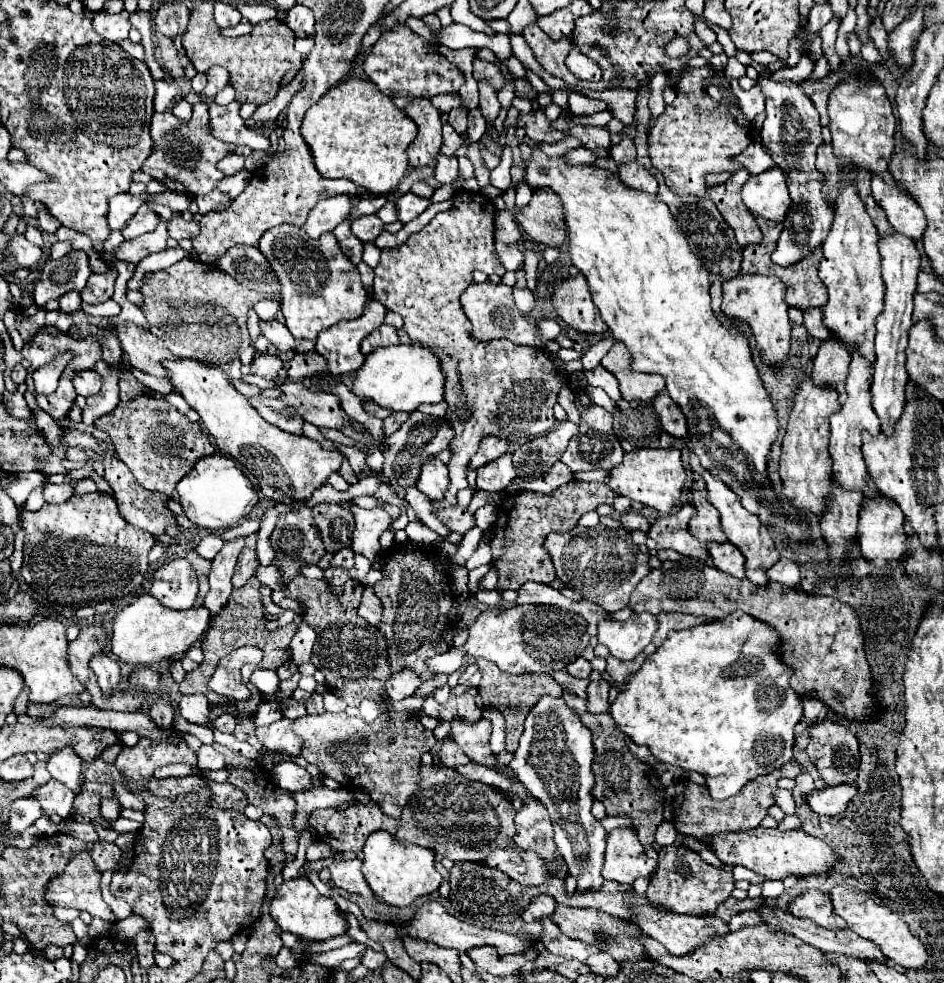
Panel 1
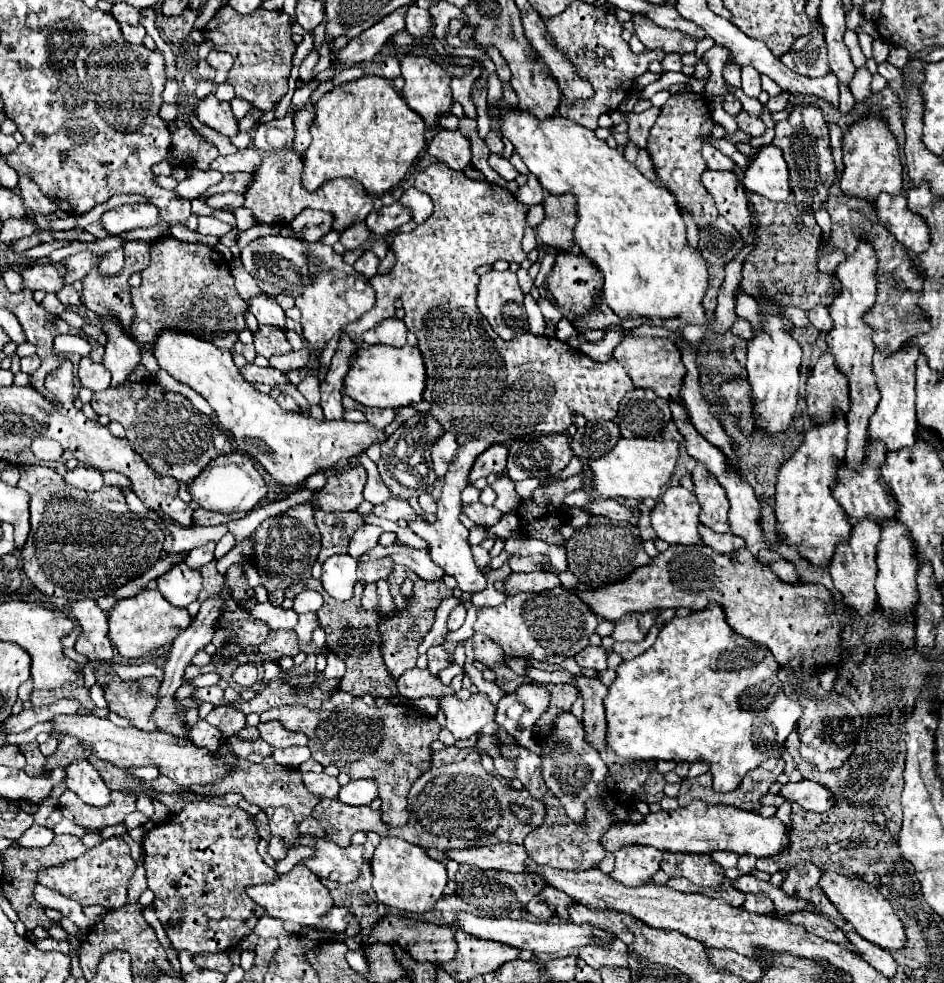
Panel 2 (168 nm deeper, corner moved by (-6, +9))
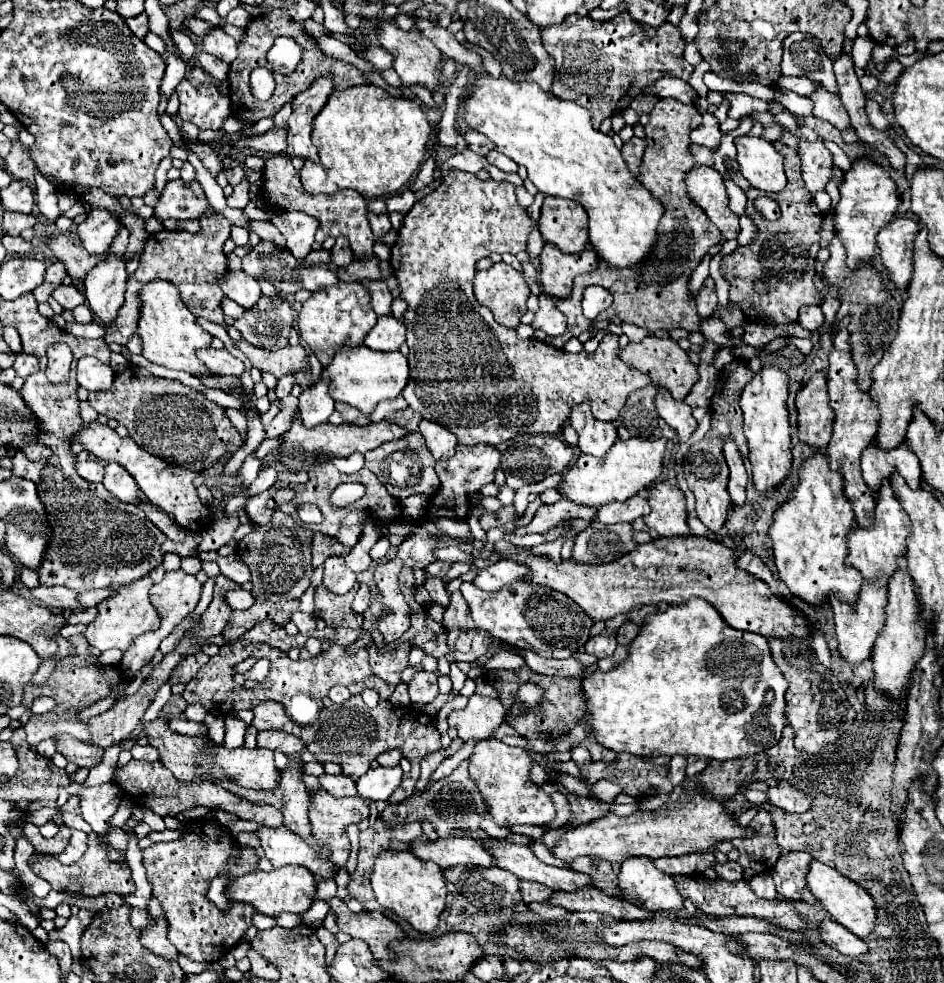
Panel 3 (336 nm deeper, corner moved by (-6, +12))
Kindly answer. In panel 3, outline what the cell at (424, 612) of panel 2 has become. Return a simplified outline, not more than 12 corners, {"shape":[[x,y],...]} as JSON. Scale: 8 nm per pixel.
{"shape":[[411,645],[393,651],[369,647],[375,677],[395,687],[407,667]]}

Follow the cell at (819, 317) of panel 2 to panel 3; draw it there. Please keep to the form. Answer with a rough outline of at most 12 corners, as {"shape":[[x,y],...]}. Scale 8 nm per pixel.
{"shape":[[819,305],[801,307],[797,323],[809,331],[823,327]]}

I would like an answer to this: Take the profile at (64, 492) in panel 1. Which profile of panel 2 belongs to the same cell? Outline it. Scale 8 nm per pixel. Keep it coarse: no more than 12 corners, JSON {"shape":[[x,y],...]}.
{"shape":[[77,466],[65,474],[73,488],[95,492],[103,476],[93,468]]}

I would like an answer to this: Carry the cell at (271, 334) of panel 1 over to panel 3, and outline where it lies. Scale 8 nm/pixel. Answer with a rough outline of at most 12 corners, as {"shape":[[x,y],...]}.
{"shape":[[225,269],[219,285],[229,299],[251,309],[259,283],[243,271]]}

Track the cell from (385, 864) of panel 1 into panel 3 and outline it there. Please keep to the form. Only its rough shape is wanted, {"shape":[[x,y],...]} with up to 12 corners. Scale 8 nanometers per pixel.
{"shape":[[409,851],[377,857],[379,905],[433,933],[447,897],[443,871]]}

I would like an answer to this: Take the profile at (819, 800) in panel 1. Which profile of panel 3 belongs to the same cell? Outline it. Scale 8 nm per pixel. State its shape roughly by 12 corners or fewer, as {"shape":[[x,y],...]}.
{"shape":[[787,781],[767,791],[767,803],[787,813],[811,809],[811,797]]}

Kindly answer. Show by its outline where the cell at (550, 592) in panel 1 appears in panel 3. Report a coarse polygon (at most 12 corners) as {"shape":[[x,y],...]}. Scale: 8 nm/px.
{"shape":[[501,559],[481,567],[473,585],[497,591],[525,579],[527,565]]}

